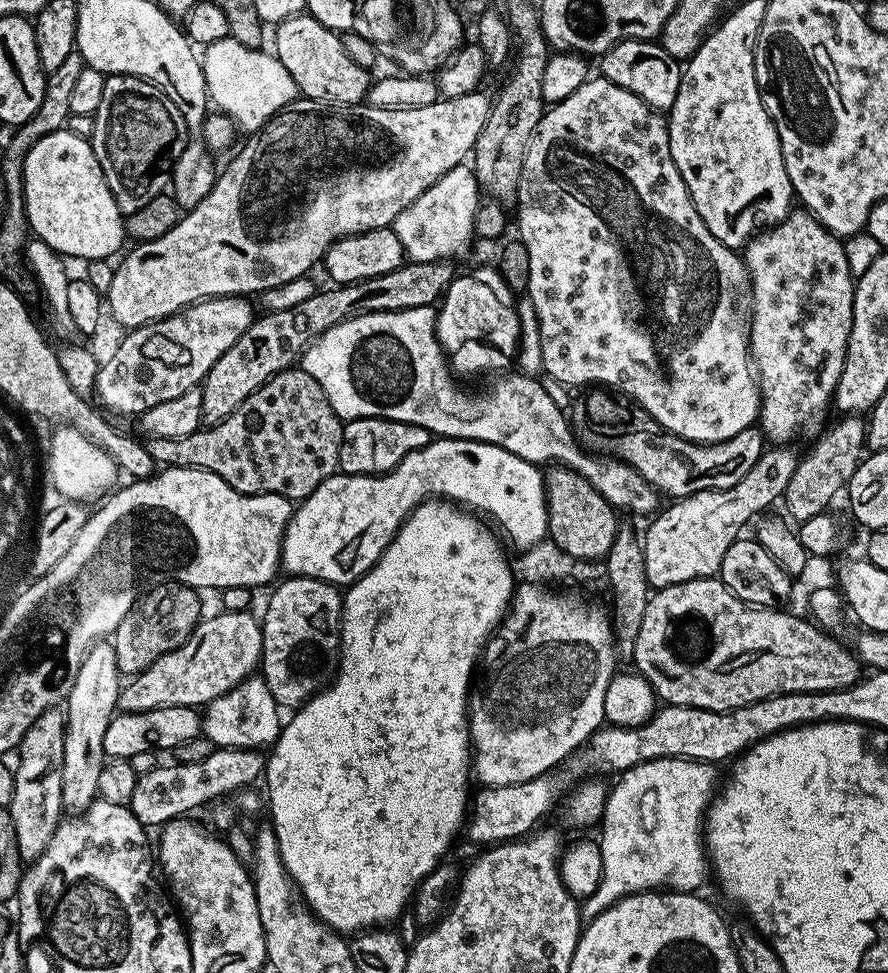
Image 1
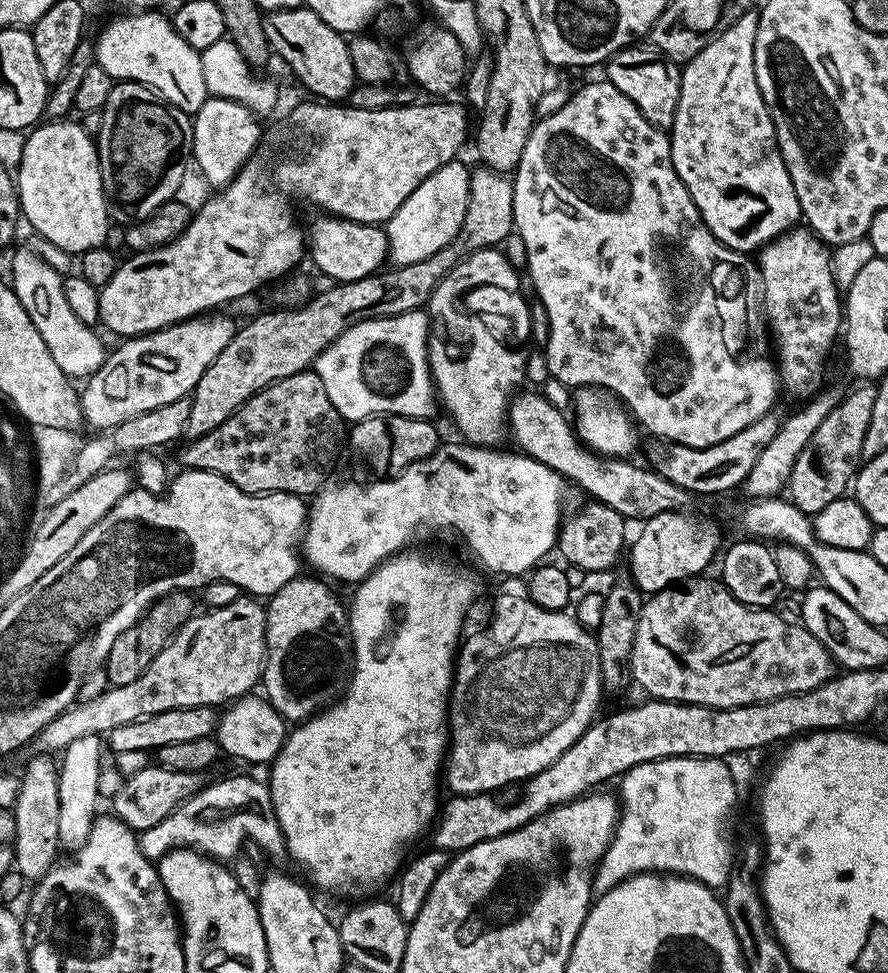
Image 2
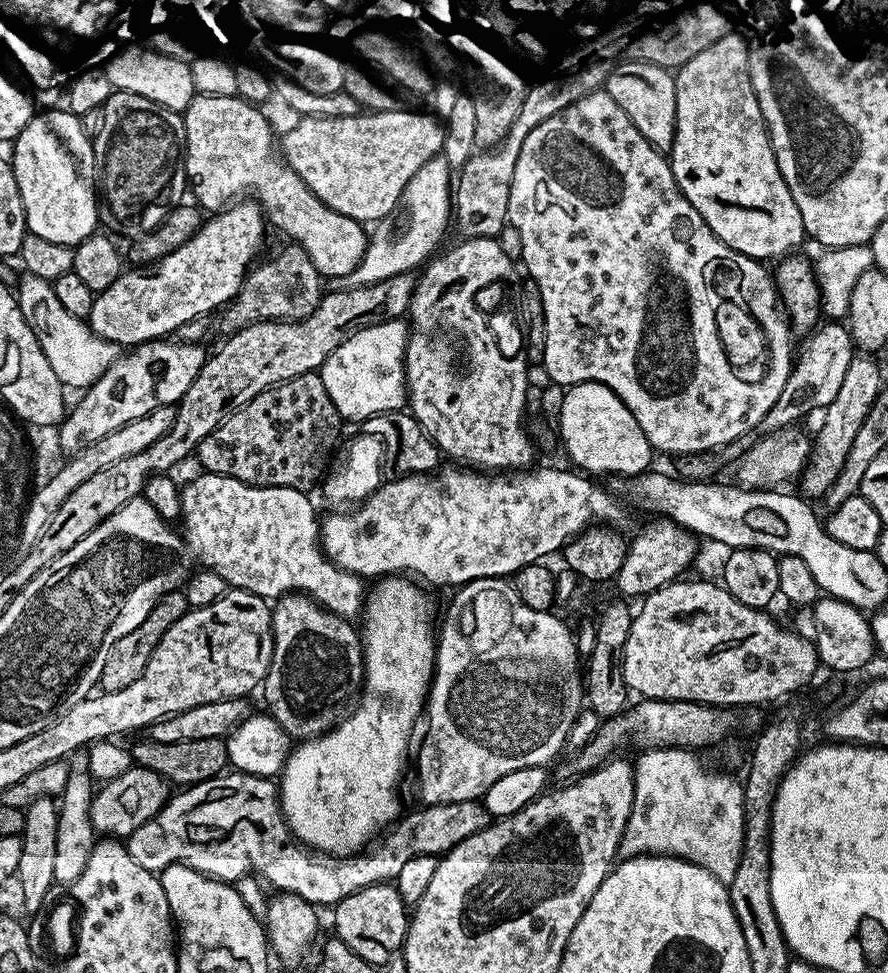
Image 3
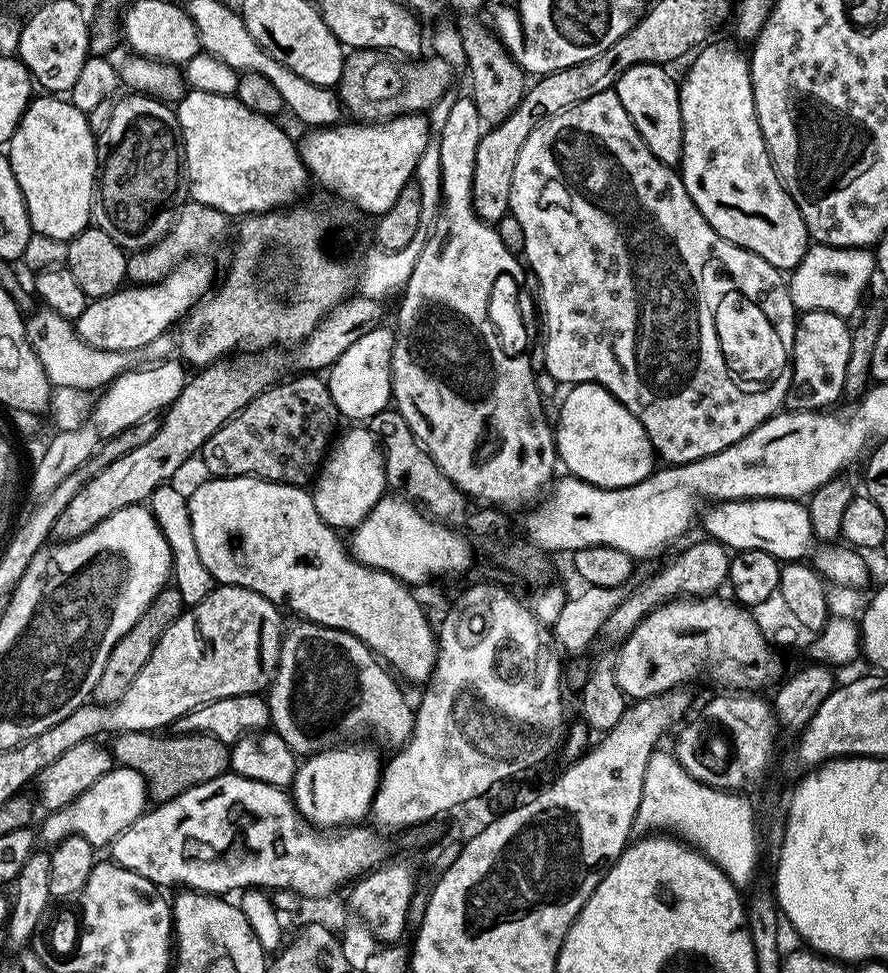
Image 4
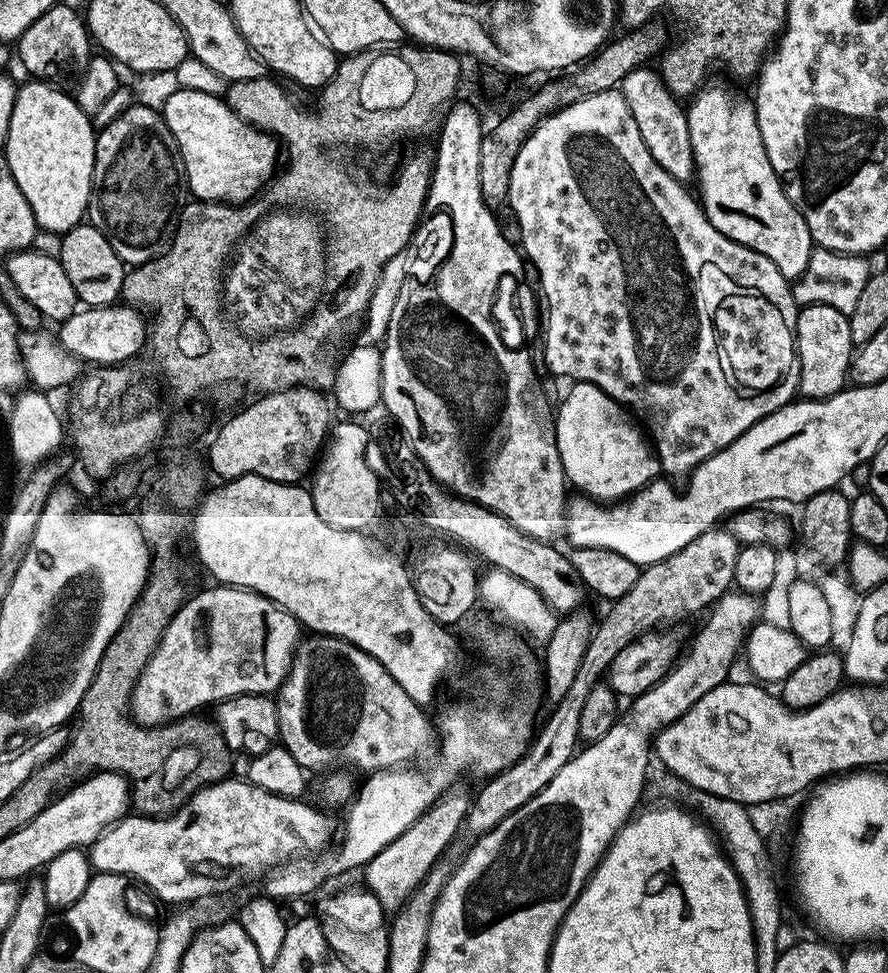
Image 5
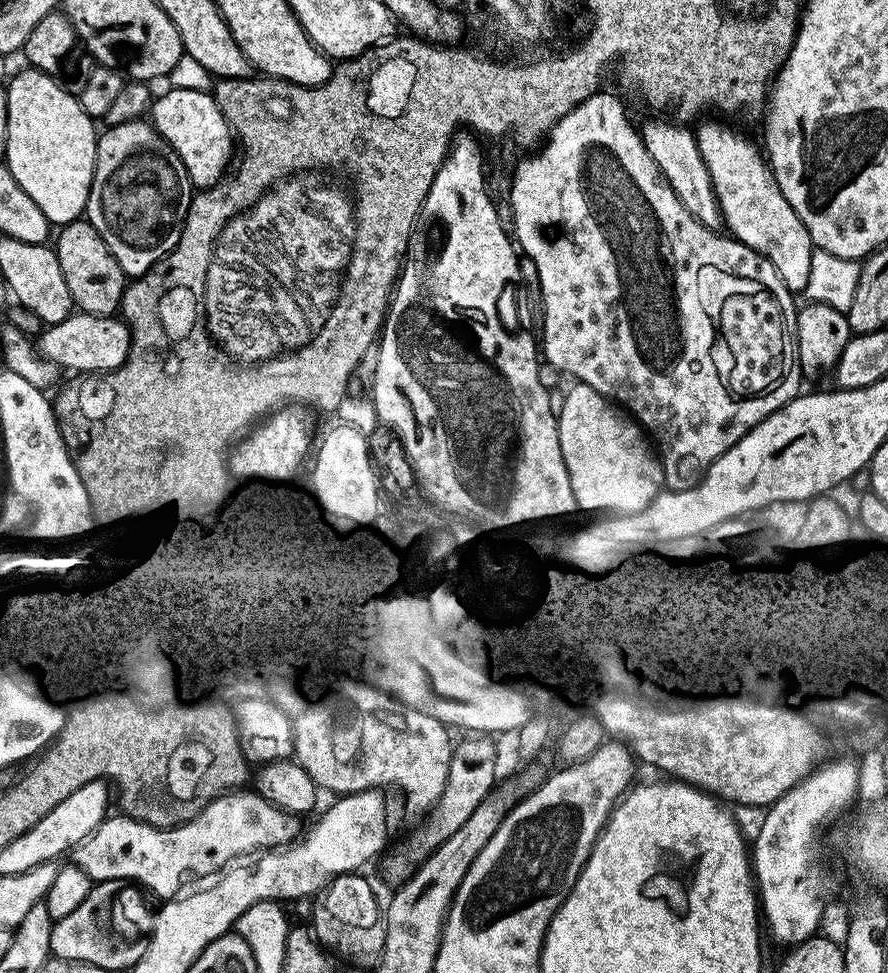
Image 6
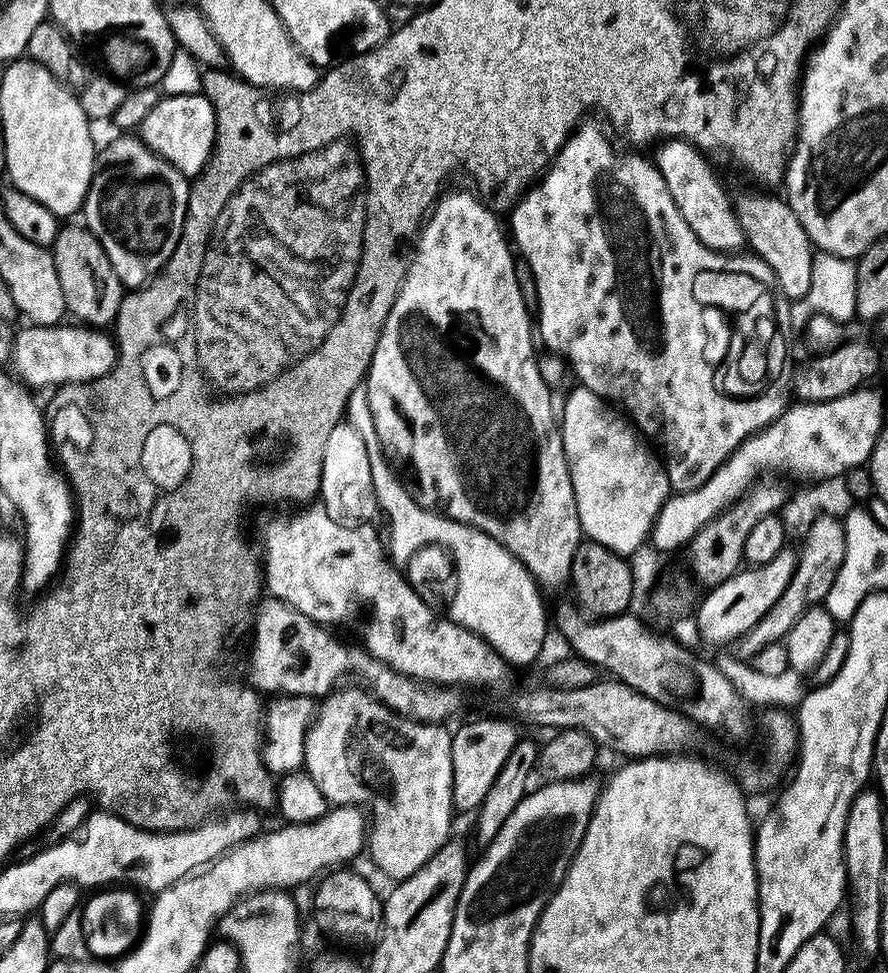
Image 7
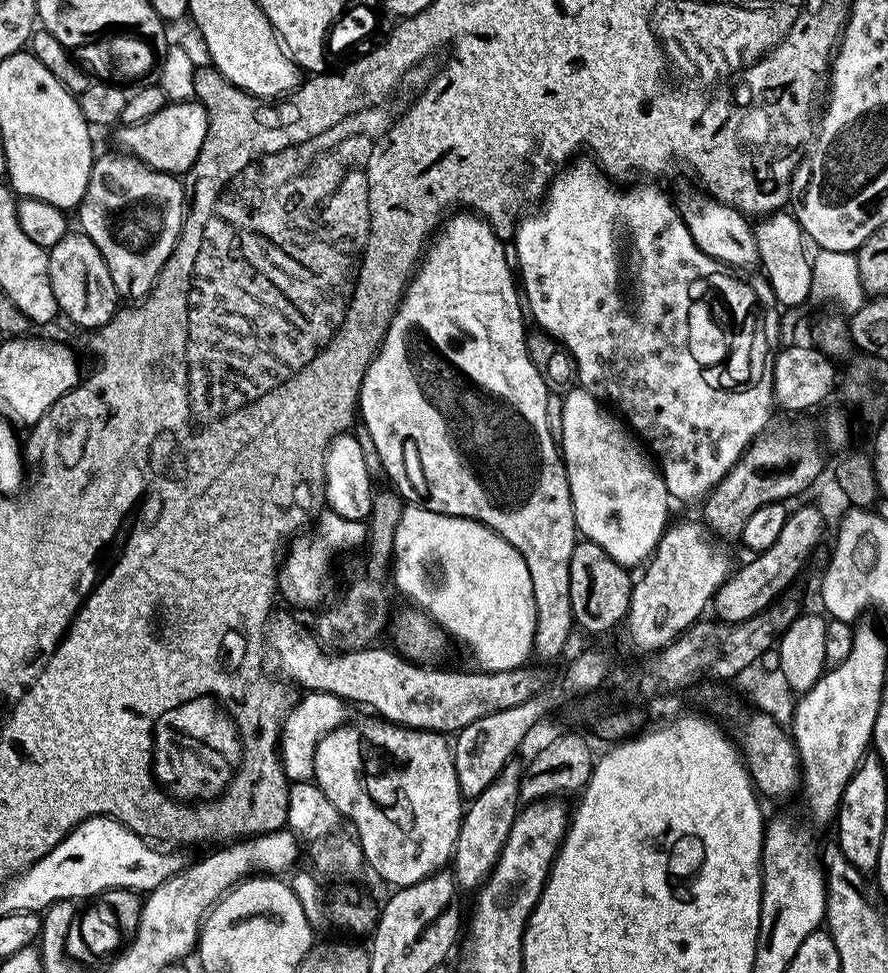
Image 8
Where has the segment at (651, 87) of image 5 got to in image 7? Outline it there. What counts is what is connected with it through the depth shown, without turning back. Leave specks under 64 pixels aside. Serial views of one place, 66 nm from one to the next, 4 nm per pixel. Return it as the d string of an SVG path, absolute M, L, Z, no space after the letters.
M675 138L663 141L656 150L656 169L666 182L666 190L670 190L670 198L674 198L674 206L678 206L678 214L686 218L686 226L690 226L710 249L726 253L739 251L745 245L746 237L737 220L733 201L730 196L728 200L715 170L708 165L709 157L688 140Z

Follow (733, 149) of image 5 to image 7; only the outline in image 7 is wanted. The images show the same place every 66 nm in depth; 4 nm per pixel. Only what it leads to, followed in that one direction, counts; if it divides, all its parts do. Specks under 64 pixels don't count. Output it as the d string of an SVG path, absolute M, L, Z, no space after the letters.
M744 192L734 200L737 220L744 231L747 247L772 267L780 283L782 294L788 297L789 301L803 301L804 296L810 290L814 245L809 240L802 222L798 222L787 199L779 195L778 197L772 196L776 194L756 192Z

